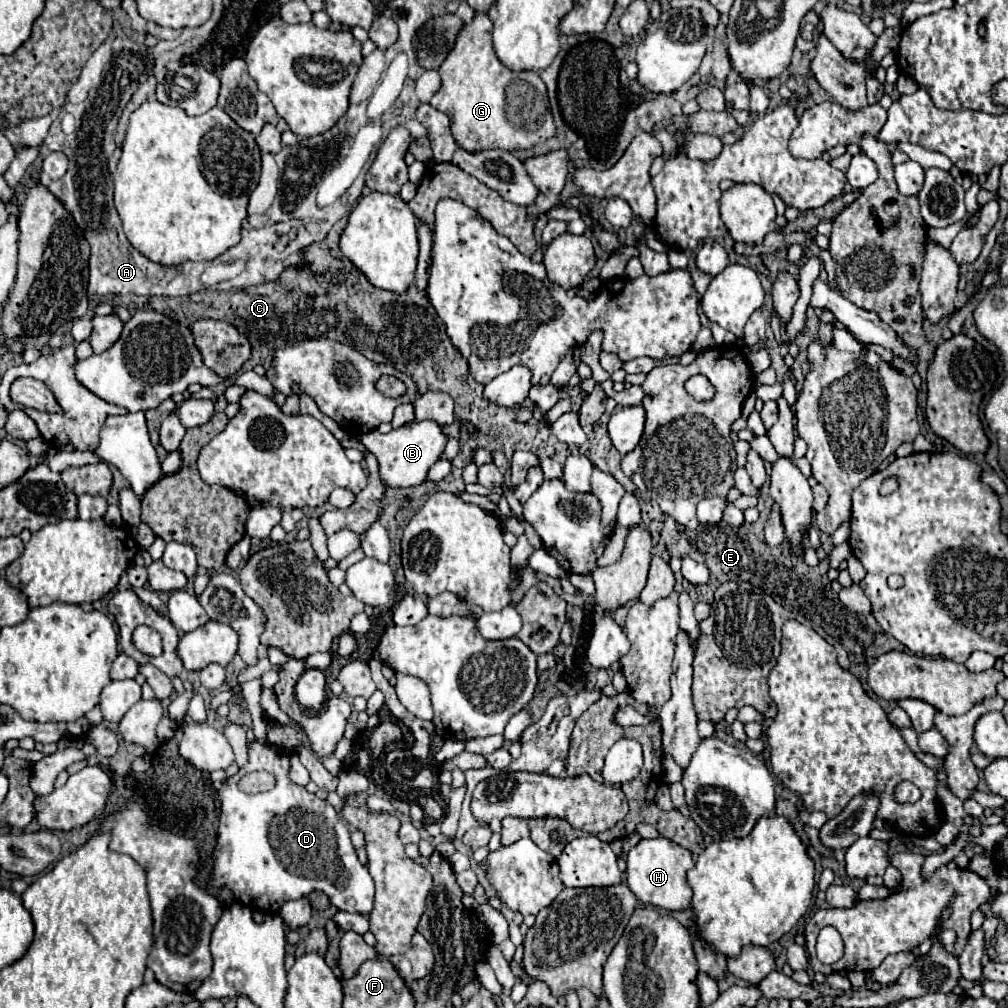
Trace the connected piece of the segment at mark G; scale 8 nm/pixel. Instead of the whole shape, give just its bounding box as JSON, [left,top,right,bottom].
[429,13,557,151]

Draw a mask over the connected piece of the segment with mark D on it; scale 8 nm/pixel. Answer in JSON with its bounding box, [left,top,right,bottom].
[211,741,373,915]

